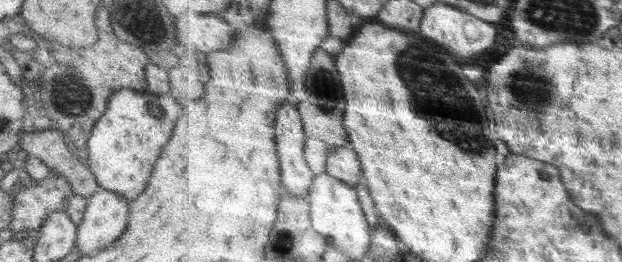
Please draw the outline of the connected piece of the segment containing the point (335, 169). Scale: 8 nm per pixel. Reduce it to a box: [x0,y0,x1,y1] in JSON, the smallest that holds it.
[327,145,364,187]

